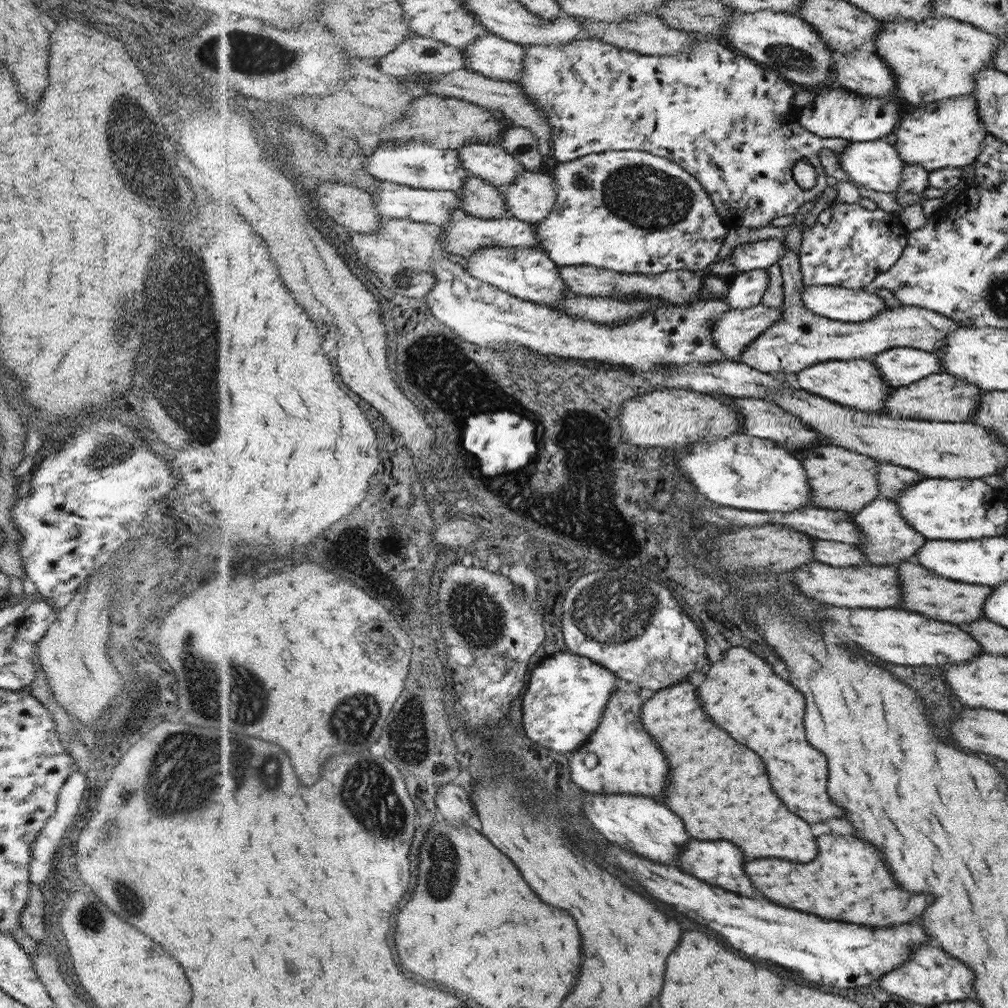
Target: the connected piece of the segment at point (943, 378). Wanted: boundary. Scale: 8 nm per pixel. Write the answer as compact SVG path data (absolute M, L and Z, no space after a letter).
M940 372L920 379L915 383L903 387L894 387L888 391L884 409L880 414L894 419L926 420L927 422L967 422L972 412L976 410L978 397L983 391L970 384L968 380L962 380L954 374Z

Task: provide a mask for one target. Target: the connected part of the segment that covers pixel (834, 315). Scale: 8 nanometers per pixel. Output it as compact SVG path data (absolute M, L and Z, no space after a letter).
M806 284L802 287L802 306L830 320L856 322L888 309L886 301L873 291Z

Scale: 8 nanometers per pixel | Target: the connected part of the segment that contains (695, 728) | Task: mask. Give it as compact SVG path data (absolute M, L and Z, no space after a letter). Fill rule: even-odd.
M680 682L657 691L642 704L640 720L664 756L668 756L670 782L662 794L668 798L656 800L678 812L686 824L684 830L692 838L728 840L736 844L746 858L772 856L800 864L814 860L818 848L810 824L792 814L772 792L760 756L740 746L708 720L696 700L696 688L692 684ZM696 778L706 778L710 782L690 782Z

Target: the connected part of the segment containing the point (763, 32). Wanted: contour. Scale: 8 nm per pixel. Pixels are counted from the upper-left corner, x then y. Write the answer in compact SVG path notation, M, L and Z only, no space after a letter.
M760 11L752 13L732 13L732 17L726 23L724 38L740 50L743 54L755 61L764 64L764 67L772 68L784 79L808 86L836 86L835 78L831 72L832 48L820 40L820 34L812 24L804 22L800 16L792 13L773 11Z

